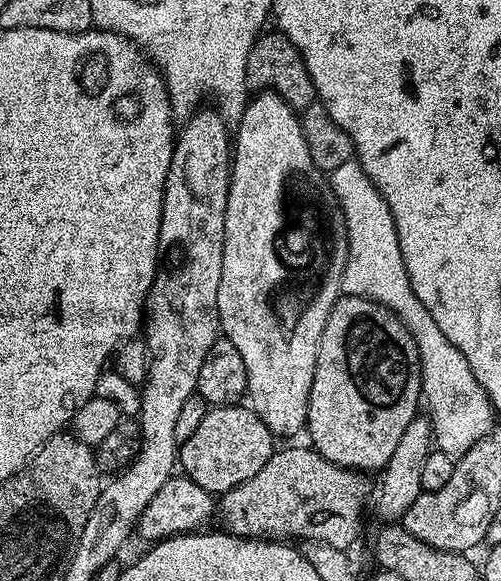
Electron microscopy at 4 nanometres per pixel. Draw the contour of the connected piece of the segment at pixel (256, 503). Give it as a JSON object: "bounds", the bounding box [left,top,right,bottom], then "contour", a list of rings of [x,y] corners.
{"bounds":[219,446,371,551],"contour":[[[312,446],[285,447],[274,450],[273,456],[243,485],[226,491],[219,499],[219,519],[226,532],[242,539],[268,539],[270,541],[308,541],[331,545],[340,551],[349,551],[361,535],[361,510],[366,510],[371,495],[371,483],[360,470],[341,467],[327,461]]]}

